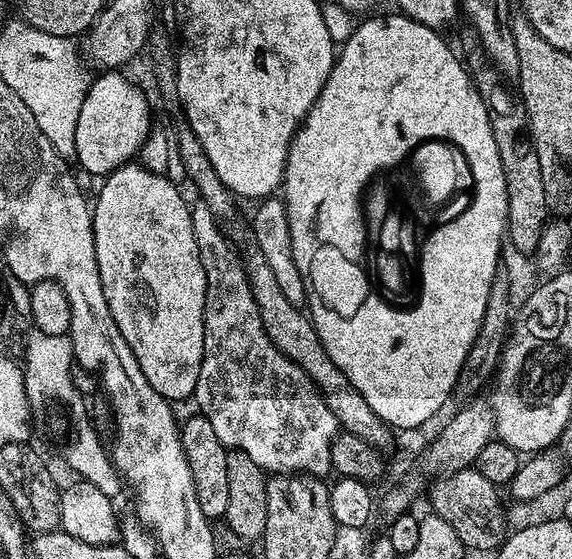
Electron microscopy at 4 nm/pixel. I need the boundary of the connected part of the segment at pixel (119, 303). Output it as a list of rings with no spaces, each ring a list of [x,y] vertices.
[[[126,164],[118,170],[112,170],[104,179],[101,191],[97,194],[97,202],[92,203],[93,239],[95,240],[95,260],[99,264],[99,280],[103,284],[103,296],[107,296],[107,308],[111,308],[111,316],[123,332],[123,340],[135,352],[135,360],[139,360],[139,368],[143,368],[143,376],[159,392],[159,396],[168,398],[170,403],[178,404],[184,398],[194,397],[193,389],[199,380],[199,368],[203,364],[203,328],[205,327],[205,289],[207,280],[203,272],[203,260],[199,260],[199,244],[195,244],[195,228],[193,227],[193,212],[190,203],[185,203],[181,190],[172,182],[172,177],[163,174],[153,174],[140,164]]]

